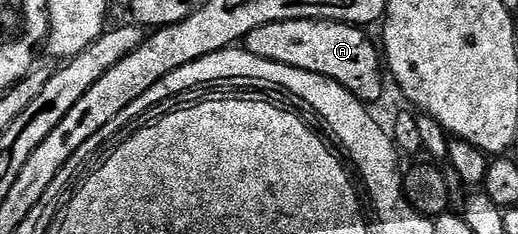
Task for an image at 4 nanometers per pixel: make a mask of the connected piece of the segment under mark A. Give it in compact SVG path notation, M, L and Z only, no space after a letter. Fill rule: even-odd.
M298 18L261 24L253 28L245 39L245 49L261 60L273 60L277 64L289 64L289 68L301 68L305 72L317 72L344 86L363 103L372 104L383 94L385 62L378 45L371 43L366 29L350 22L330 22L327 18Z

